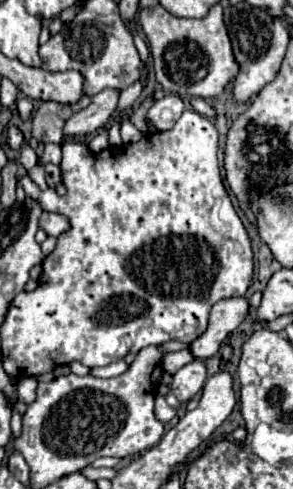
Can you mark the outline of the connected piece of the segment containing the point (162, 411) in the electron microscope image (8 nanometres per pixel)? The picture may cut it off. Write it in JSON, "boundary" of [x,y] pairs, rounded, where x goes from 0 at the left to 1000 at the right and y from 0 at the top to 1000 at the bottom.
{"boundary":[[[532,808],[532,832],[526,832],[526,845],[532,845],[532,857],[539,857],[539,861],[580,861],[580,857],[601,849],[601,836],[573,832],[573,824],[560,820],[553,808]]]}

